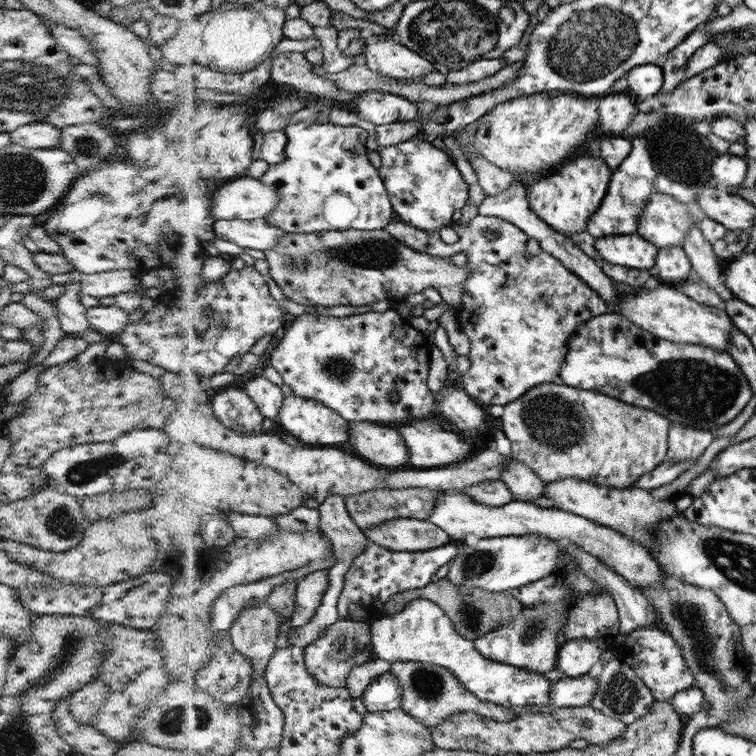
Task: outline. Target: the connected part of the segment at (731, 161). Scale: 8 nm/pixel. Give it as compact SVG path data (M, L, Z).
M722 153L712 163L711 173L719 187L731 190L739 188L747 176L747 158Z

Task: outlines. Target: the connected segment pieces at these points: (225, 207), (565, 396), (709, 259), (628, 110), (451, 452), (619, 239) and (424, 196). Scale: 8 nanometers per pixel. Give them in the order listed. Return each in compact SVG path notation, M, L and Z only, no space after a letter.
M250 176L240 177L222 185L214 195L217 219L268 218L282 201L282 194L270 184Z
M539 384L514 402L503 406L502 432L511 443L510 458L526 463L544 483L577 478L592 483L624 489L632 487L642 475L652 472L664 461L698 459L715 440L713 431L673 424L662 413L626 404L604 394L578 390L572 386Z
M698 226L692 227L682 248L690 257L691 265L700 275L702 283L706 284L710 290L714 290L724 302L734 298L726 288L726 279L718 266L712 244L705 239Z
M612 93L600 103L600 130L604 135L622 136L637 115L637 100L629 93Z
M430 418L397 428L408 442L414 469L446 467L459 463L470 454L470 446L462 442L458 434L442 430Z
M637 232L631 235L612 235L595 240L598 254L610 264L628 268L650 269L658 258L659 248Z
M422 135L402 144L379 147L378 151L382 156L380 172L387 181L397 219L425 231L438 231L443 226L450 226L454 210L462 208L469 199L469 185L450 156Z

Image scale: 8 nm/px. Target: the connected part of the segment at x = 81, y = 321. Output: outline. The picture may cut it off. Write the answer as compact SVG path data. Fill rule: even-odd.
M81 282L63 285L64 292L56 298L54 304L59 322L65 336L82 337L84 331L91 330L87 318L87 309L80 303Z

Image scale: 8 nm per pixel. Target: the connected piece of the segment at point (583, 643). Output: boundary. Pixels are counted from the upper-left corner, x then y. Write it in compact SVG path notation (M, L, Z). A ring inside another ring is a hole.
M579 638L565 640L559 646L558 670L566 677L584 676L597 668L602 650L597 640Z

